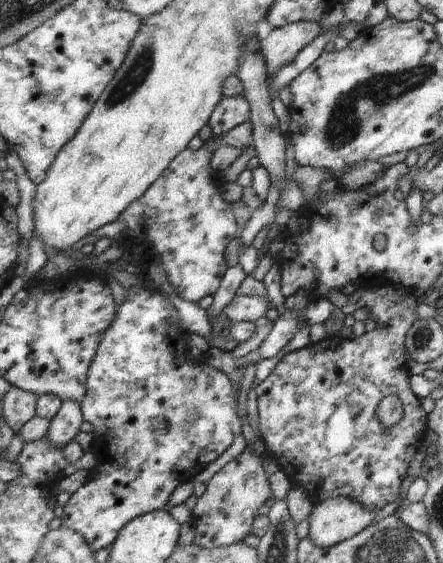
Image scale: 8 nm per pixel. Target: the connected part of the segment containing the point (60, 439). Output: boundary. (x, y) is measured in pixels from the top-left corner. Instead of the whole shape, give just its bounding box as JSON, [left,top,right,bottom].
[46,399,86,449]

